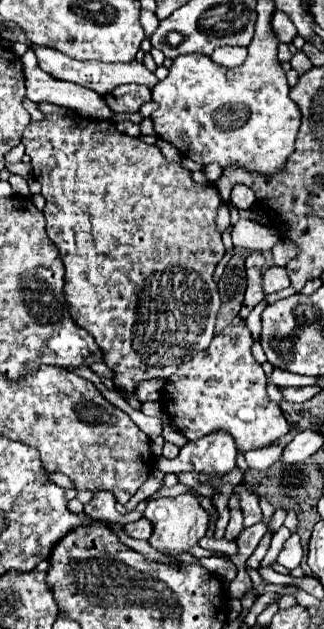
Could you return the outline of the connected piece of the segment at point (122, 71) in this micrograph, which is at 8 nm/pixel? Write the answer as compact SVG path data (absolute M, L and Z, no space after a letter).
M32 45L36 57L38 57L38 65L50 73L52 77L56 79L64 79L64 81L72 81L72 83L78 83L78 85L84 85L88 89L94 89L96 93L100 95L106 95L108 91L112 91L114 87L118 85L124 85L124 83L140 83L140 85L146 85L146 87L154 87L158 83L156 75L146 69L144 63L140 61L130 61L130 63L102 63L102 61L78 61L78 59L72 59L72 57L66 57L64 53L58 53L56 49L50 49L50 47L38 47L38 45Z

